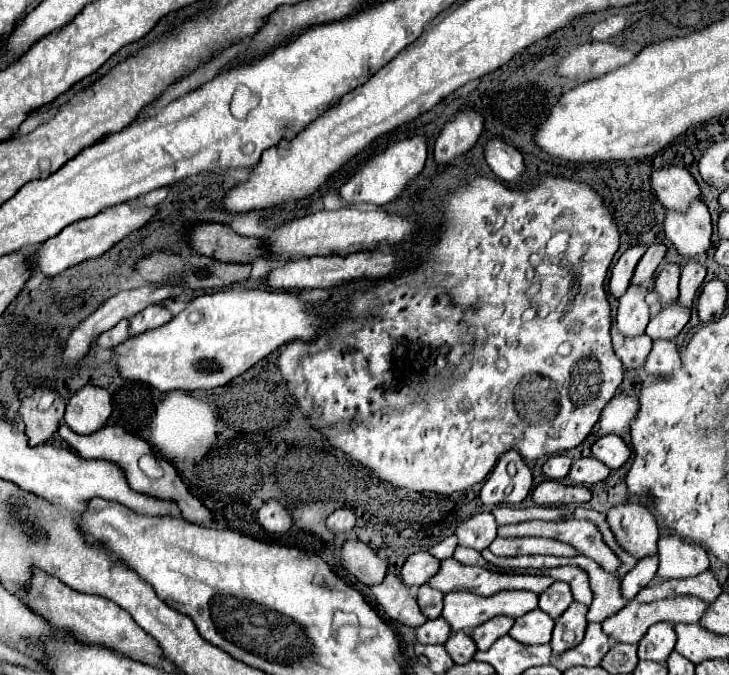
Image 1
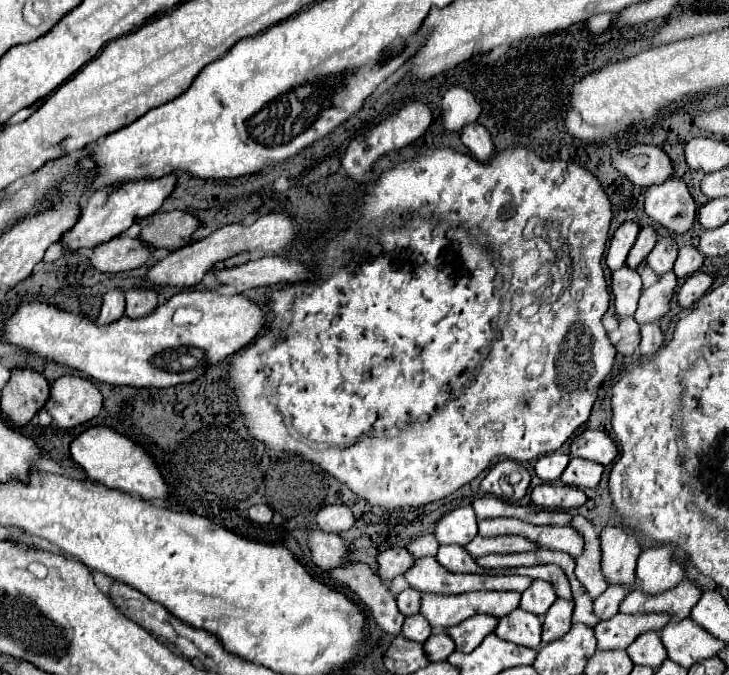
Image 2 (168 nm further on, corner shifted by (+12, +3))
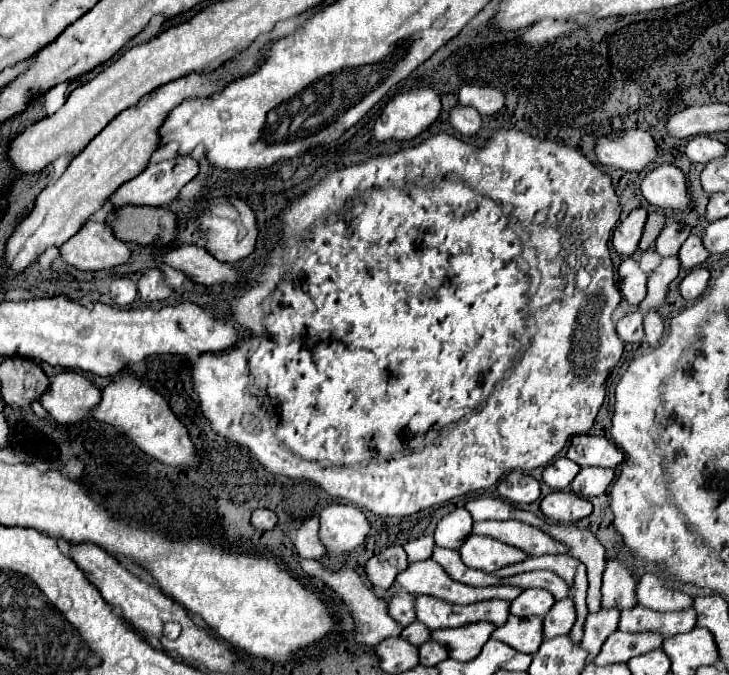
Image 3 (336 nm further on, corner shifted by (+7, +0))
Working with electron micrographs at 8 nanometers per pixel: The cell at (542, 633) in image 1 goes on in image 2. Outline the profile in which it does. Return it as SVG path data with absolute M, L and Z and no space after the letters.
M516 609L508 615L504 615L494 631L500 639L524 645L524 647L538 647L540 645L540 633L542 623L534 613L528 613L524 609Z

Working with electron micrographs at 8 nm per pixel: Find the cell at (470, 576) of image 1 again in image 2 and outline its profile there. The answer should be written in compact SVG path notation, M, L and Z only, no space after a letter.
M434 557L416 559L412 569L404 573L410 587L426 593L468 593L468 591L526 591L532 583L520 575L476 575L446 571Z

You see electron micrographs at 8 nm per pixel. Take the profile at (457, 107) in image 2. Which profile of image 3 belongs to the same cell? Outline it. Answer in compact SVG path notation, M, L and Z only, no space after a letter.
M463 86L459 90L459 104L473 106L481 116L495 114L505 104L505 94L491 86Z

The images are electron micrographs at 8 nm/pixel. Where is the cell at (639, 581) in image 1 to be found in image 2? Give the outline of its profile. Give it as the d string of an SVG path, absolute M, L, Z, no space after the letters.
M608 585L608 589L594 599L594 613L600 619L610 619L612 615L618 613L618 607L626 595L628 595L628 587Z

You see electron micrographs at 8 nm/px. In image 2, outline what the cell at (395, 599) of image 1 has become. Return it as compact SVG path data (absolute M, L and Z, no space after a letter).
M348 563L348 567L332 569L330 575L360 597L382 631L400 635L404 615L396 607L396 595L390 593L388 585L366 563Z

